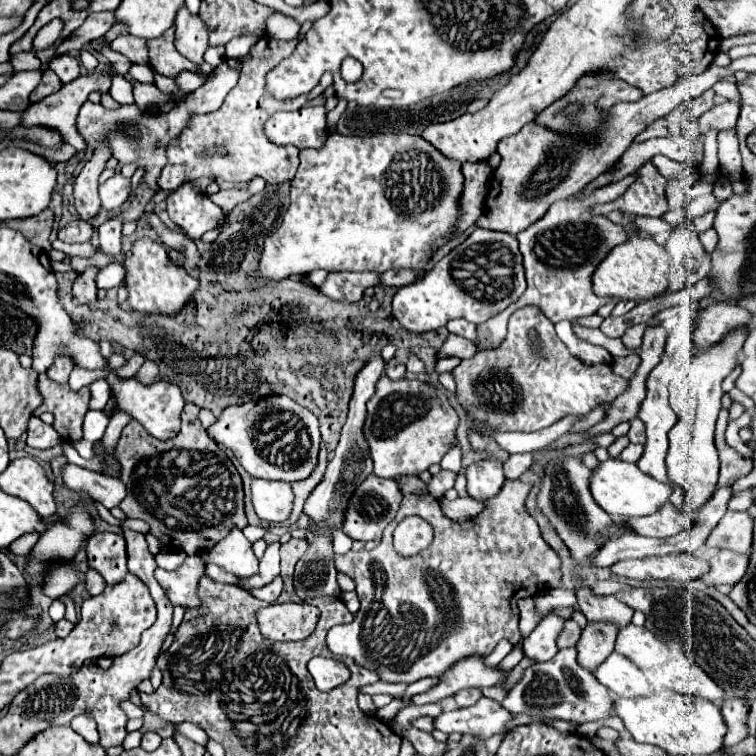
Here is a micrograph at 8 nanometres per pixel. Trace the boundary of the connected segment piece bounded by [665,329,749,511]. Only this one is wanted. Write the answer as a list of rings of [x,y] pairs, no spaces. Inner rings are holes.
[[[747,329],[733,331],[719,345],[699,351],[689,365],[689,377],[671,393],[671,407],[677,413],[677,423],[669,433],[669,453],[665,459],[667,477],[673,485],[685,491],[687,507],[691,511],[699,511],[717,491],[719,457],[713,443],[713,431],[721,411],[721,381],[737,365],[737,355],[747,339],[747,333]]]

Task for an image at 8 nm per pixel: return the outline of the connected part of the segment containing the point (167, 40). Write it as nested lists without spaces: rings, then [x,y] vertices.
[[[175,27],[167,29],[163,33],[163,37],[147,41],[147,47],[149,47],[149,65],[153,69],[157,69],[157,73],[161,73],[165,77],[173,77],[173,79],[179,73],[183,73],[183,71],[199,73],[197,65],[193,65],[191,61],[185,61],[185,57],[181,57],[177,49],[171,49],[173,33],[175,33]]]

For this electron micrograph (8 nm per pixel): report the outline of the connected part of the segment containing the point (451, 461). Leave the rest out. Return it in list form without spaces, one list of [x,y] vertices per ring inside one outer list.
[[[456,445],[449,449],[449,451],[444,455],[443,459],[440,462],[440,466],[444,470],[458,473],[462,468],[461,459],[461,449],[458,445]]]

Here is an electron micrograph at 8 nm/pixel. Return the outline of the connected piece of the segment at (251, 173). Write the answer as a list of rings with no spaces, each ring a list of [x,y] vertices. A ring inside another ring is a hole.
[[[287,41],[257,43],[243,61],[239,59],[229,61],[231,67],[237,67],[241,71],[239,83],[229,91],[229,95],[225,97],[223,105],[217,111],[207,113],[203,117],[191,117],[189,125],[185,127],[185,133],[175,137],[175,141],[167,145],[167,165],[161,169],[161,177],[159,177],[159,187],[163,191],[171,191],[181,183],[195,181],[199,177],[213,177],[213,179],[233,181],[233,183],[251,181],[253,177],[263,177],[269,185],[285,183],[295,177],[295,171],[299,167],[299,149],[291,145],[289,147],[273,145],[263,133],[263,123],[273,113],[297,111],[307,101],[311,101],[317,93],[317,91],[311,91],[295,99],[279,101],[265,91],[265,75],[269,73],[269,69],[279,65],[283,57],[287,57],[295,49],[295,45],[297,43],[287,43]],[[211,147],[225,147],[229,155],[227,157],[203,157],[201,153]]]

